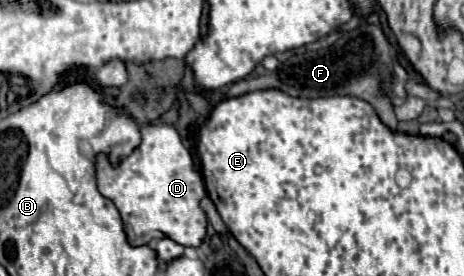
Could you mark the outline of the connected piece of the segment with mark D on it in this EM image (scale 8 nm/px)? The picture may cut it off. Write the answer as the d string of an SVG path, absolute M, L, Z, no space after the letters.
M139 124L139 130L141 144L119 164L113 164L103 152L97 154L95 174L99 192L117 206L131 246L145 246L155 238L171 238L185 248L199 248L207 238L209 220L201 208L201 198L207 192L201 174L193 168L189 150L173 126Z

